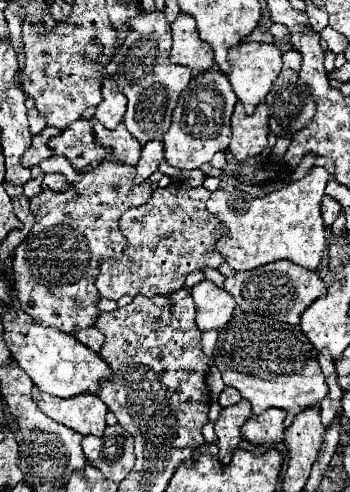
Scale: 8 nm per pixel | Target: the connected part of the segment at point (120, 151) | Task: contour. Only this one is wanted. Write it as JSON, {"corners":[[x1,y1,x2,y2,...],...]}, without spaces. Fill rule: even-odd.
{"corners":[[96,121,94,123,94,133,96,133,96,141,100,145,112,147,114,159,124,161,128,165,136,165,140,161,142,145,140,145,140,141,136,141,130,135,130,131,124,127,124,123,120,123,116,129,106,129,104,125,100,125]]}

